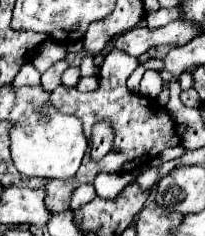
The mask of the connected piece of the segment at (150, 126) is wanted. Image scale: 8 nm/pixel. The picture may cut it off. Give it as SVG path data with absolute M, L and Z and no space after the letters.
M111 51L111 53L107 55L107 59L105 59L105 63L103 63L101 71L99 71L99 87L97 87L95 91L81 93L81 91L78 91L76 88L63 87L63 85L59 85L59 87L51 93L49 103L51 103L55 109L59 109L61 113L65 111L65 113L68 113L69 115L79 117L79 119L81 119L81 123L83 124L83 130L87 138L91 137L93 125L101 120L113 121L113 127L115 127L115 131L117 131L117 141L115 141L113 151L111 151L109 155L105 155L101 161L91 160L90 148L88 148L82 159L78 173L75 173L75 177L73 177L73 181L57 181L57 179L43 179L43 181L39 181L39 185L45 185L45 193L47 193L47 195L45 195L45 203L49 205L49 209L51 209L51 211L67 211L67 209L69 209L69 201L71 201L73 191L75 191L81 183L91 183L97 174L99 174L99 171L103 171L103 173L129 171L129 169L133 169L135 159L145 159L145 161L155 159L161 151L165 151L165 149L175 147L175 145L179 145L179 143L181 143L181 139L179 139L179 135L177 135L177 131L175 131L175 129L177 129L177 125L175 125L175 121L171 119L171 115L167 113L167 109L165 109L165 107L161 107L155 99L143 97L143 95L139 95L139 93L131 93L131 91L127 89L127 80L136 69L137 65L139 65L137 57L131 57L131 55L121 53L121 51Z

